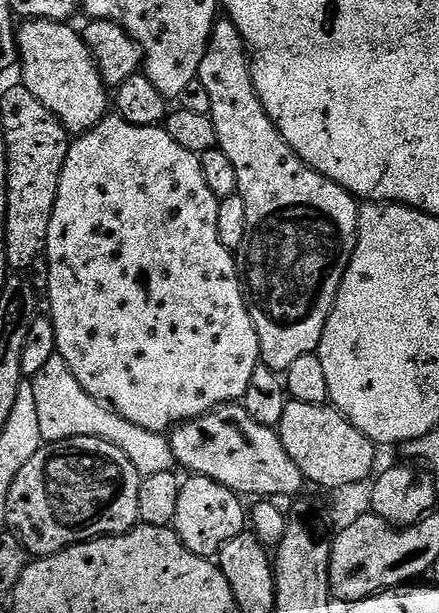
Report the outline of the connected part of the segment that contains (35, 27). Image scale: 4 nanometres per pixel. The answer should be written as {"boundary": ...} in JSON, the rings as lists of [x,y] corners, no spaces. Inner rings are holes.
{"boundary":[[[42,17],[28,19],[19,26],[16,44],[19,64],[24,64],[23,84],[39,101],[46,103],[50,111],[56,113],[64,122],[65,129],[79,135],[109,116],[110,89],[81,30],[71,29],[70,26],[62,21],[47,21]]]}

